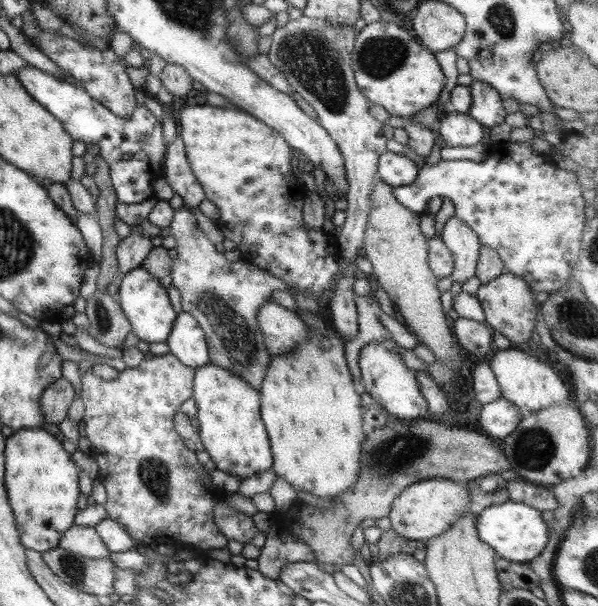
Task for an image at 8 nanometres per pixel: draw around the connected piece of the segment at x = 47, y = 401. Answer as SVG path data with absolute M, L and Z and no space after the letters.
M63 377L53 380L42 391L39 404L42 412L42 422L57 425L66 420L67 410L74 400L74 388Z

